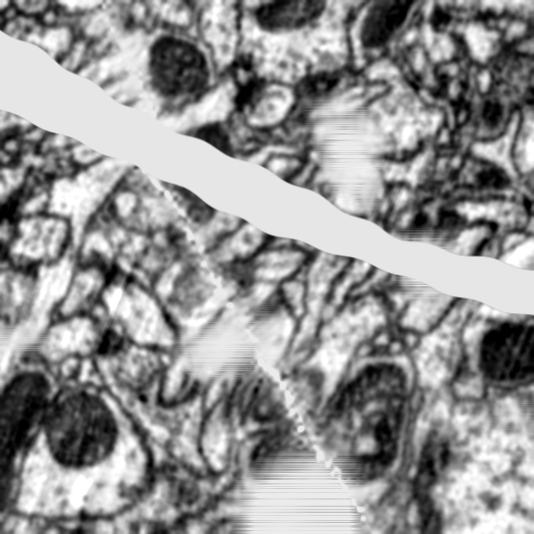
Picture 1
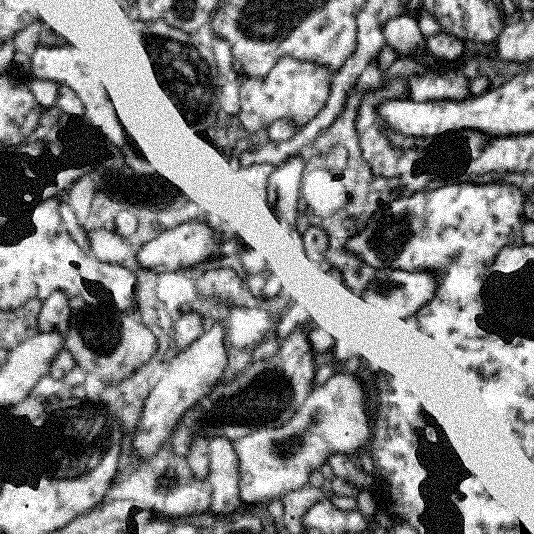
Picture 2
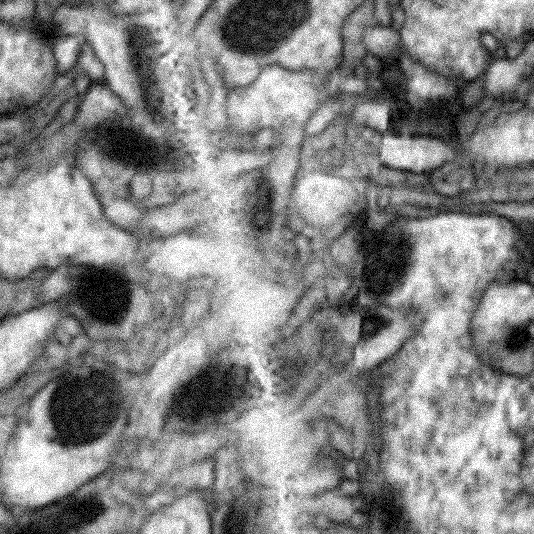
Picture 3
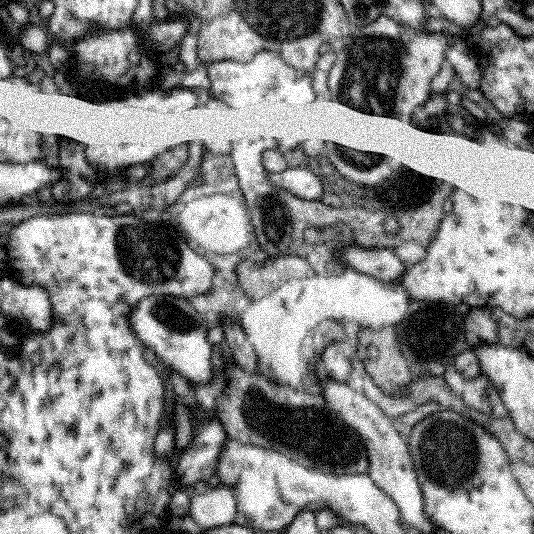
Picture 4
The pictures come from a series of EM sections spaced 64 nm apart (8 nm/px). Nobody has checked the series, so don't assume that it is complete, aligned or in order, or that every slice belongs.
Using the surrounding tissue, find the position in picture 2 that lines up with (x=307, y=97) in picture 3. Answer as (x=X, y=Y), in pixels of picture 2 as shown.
(x=319, y=89)

